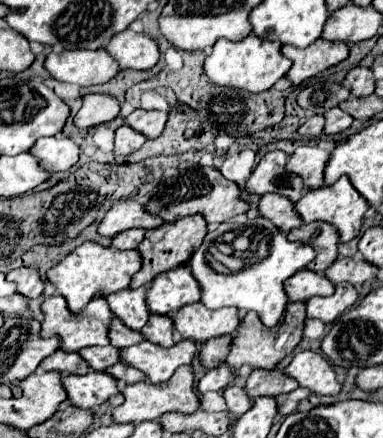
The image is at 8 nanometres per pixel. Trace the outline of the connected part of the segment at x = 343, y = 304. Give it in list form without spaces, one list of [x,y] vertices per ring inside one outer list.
[[[340,283],[340,285],[336,285],[334,295],[308,299],[306,311],[308,311],[308,317],[320,319],[324,323],[332,323],[332,321],[336,321],[336,317],[340,317],[342,313],[352,309],[356,301],[358,301],[358,291],[354,289],[354,285]]]

